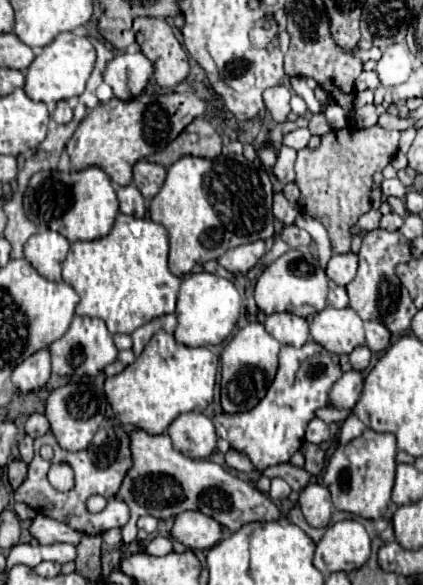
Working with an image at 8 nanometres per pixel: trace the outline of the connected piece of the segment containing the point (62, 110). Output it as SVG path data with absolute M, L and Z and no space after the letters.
M58 101L56 109L52 113L52 119L56 123L68 123L68 121L72 121L72 109L70 109L70 105L66 101Z

